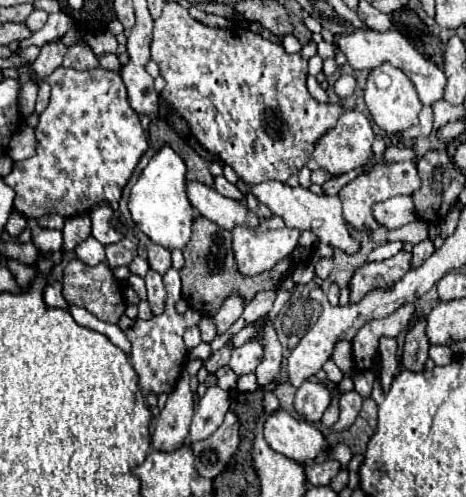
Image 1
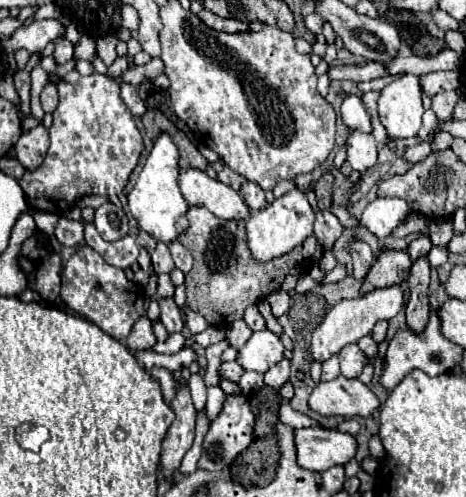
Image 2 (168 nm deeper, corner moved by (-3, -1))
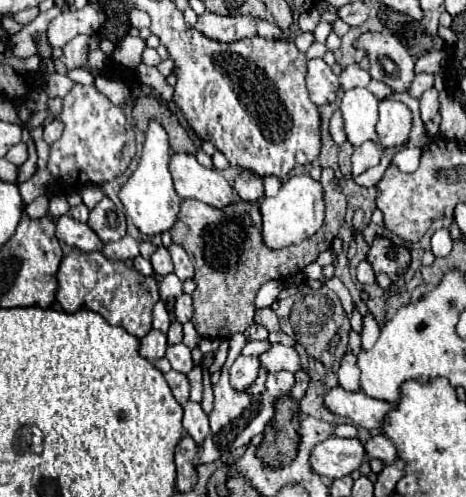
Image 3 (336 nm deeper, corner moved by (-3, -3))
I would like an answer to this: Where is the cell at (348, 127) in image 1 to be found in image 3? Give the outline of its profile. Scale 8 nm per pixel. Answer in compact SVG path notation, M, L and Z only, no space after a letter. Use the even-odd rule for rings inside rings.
M363 142L359 148L355 148L351 162L353 162L353 176L363 174L367 168L377 166L381 160L381 150L373 142Z

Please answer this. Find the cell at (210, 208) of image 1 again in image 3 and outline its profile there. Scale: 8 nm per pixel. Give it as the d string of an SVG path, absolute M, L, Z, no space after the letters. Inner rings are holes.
M173 154L169 170L181 198L195 198L213 208L225 208L237 200L229 182L217 170L203 168L191 154Z

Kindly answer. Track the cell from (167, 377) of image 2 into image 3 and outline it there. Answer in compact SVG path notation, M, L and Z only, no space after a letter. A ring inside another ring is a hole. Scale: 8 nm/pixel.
M171 370L171 372L165 374L165 380L167 380L167 384L169 384L169 388L171 388L173 396L175 396L175 400L183 406L189 400L189 380L187 380L187 376L181 374L181 372Z

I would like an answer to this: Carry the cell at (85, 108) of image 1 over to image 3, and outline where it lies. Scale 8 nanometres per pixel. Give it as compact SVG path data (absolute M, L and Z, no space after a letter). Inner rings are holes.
M75 84L63 98L59 120L63 122L63 134L51 144L47 162L47 170L51 172L51 190L61 190L61 194L65 194L69 186L69 192L79 192L87 184L101 186L123 176L137 152L135 134L123 110L115 106L103 92L99 92L95 84Z

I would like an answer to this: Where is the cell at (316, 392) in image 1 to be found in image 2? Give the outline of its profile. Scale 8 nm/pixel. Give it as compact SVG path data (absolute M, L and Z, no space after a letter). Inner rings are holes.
M337 376L329 382L319 382L309 398L309 406L323 416L369 418L379 406L379 398L361 380Z

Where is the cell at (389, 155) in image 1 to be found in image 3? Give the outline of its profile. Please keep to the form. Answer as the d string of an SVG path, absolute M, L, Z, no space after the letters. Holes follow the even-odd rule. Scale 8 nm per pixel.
M361 260L359 266L357 266L357 280L361 284L373 284L375 282L375 272L373 272L373 266L367 262L367 260Z

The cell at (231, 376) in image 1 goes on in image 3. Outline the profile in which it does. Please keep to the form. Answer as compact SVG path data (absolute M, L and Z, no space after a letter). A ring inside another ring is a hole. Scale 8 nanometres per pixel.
M239 356L233 362L231 370L229 370L229 374L231 374L231 386L235 390L243 392L255 380L257 372L259 372L259 362L257 362L255 356Z

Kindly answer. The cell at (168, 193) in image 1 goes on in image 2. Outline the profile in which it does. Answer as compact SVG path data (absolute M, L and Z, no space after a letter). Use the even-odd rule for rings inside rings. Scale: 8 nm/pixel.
M161 132L155 138L153 150L151 150L151 154L149 154L149 158L139 174L139 180L135 182L133 190L127 194L127 206L129 206L129 212L133 214L133 218L137 220L137 224L147 234L151 234L155 240L161 240L165 244L177 240L177 236L187 228L185 214L187 214L189 204L181 196L177 176L179 176L177 146L173 144L173 140L167 132Z

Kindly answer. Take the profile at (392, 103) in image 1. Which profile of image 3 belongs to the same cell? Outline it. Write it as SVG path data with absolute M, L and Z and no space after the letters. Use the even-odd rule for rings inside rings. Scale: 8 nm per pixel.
M381 100L379 102L377 132L385 148L401 146L409 138L411 128L413 128L413 114L403 102L399 100Z

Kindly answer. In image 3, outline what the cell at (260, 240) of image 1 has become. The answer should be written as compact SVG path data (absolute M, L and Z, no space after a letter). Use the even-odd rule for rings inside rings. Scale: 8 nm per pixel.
M309 174L293 176L281 184L281 190L273 198L263 198L259 204L263 216L263 244L269 250L281 250L311 238L323 224L323 190L321 182L315 182Z

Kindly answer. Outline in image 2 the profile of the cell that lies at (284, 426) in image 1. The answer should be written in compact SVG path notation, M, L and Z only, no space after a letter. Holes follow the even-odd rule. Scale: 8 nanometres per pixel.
M325 428L295 430L297 462L311 472L325 472L331 466L345 466L357 452L357 440L351 434Z

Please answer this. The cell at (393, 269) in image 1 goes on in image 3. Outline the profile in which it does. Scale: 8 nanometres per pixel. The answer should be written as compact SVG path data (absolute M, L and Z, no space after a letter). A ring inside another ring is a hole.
M375 238L367 260L371 262L373 270L375 270L375 278L377 284L387 290L393 284L399 282L399 278L409 270L409 250L403 246L395 246L391 240L387 238Z

